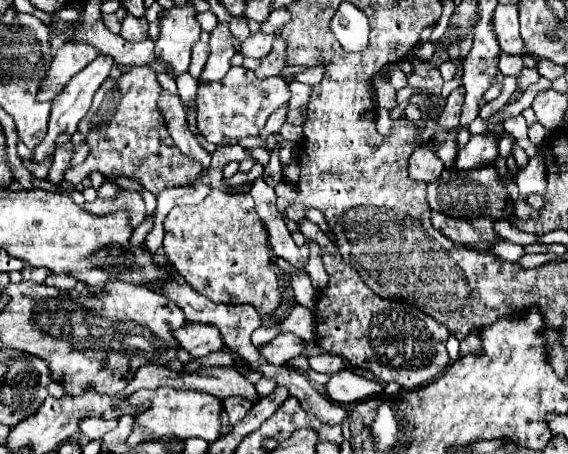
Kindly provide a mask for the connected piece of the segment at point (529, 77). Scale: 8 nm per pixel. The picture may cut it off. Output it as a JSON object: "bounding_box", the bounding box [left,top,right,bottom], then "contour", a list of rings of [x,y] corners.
{"bounding_box":[517,68,539,90],"contour":[[[523,68],[523,74],[517,78],[517,82],[519,82],[519,88],[521,90],[525,90],[529,84],[535,84],[539,80],[539,74],[537,74],[537,70],[535,68]]]}

